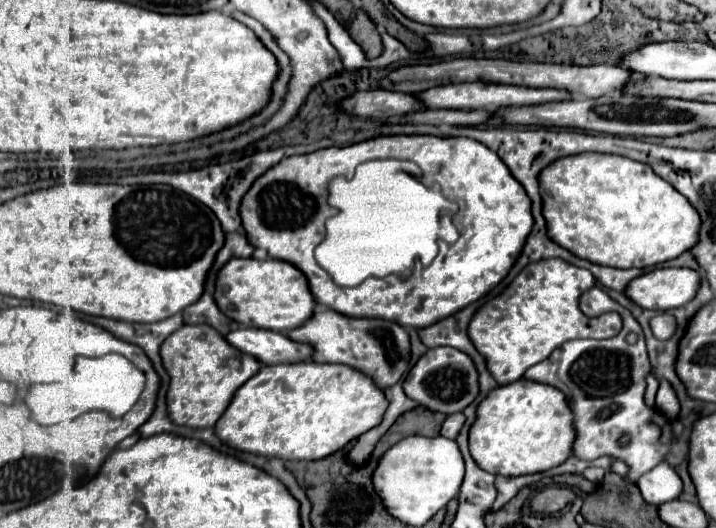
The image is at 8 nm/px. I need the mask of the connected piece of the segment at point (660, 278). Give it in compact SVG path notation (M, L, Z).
M655 268L625 288L625 294L647 310L671 310L697 294L699 274L691 268Z

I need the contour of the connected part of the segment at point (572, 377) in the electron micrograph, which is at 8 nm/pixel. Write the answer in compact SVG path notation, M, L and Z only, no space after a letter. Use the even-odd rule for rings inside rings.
M589 288L579 298L579 308L587 316L597 316L605 312L617 312L623 318L623 328L615 338L609 340L571 340L561 348L553 350L549 358L531 366L525 372L527 380L537 380L561 390L573 410L573 456L579 460L595 460L599 456L613 456L631 466L633 474L645 474L665 460L671 452L671 466L681 464L687 458L687 438L673 440L669 420L649 408L643 402L643 380L647 372L651 374L651 364L647 358L645 338L639 322L621 304L611 300L603 290ZM635 332L637 342L627 344L625 336ZM627 434L627 446L619 444L619 438Z

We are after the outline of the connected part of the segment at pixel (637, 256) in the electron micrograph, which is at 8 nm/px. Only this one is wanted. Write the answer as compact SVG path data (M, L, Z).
M597 152L563 156L539 172L539 188L549 238L583 260L613 268L647 268L677 258L697 242L699 214L643 162Z

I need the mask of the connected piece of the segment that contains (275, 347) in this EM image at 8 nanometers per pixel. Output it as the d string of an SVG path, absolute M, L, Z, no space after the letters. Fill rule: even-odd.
M239 328L225 336L233 348L253 356L257 362L271 366L271 364L295 364L295 362L309 362L313 356L313 348L301 342L293 342L287 336L261 330L261 328Z

